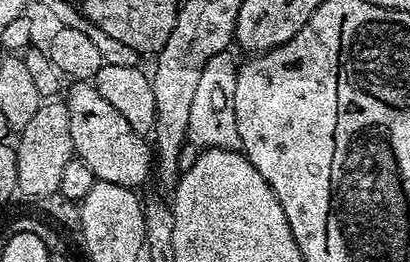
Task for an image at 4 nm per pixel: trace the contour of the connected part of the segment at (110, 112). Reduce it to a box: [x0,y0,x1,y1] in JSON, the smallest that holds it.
[63,81,151,188]

